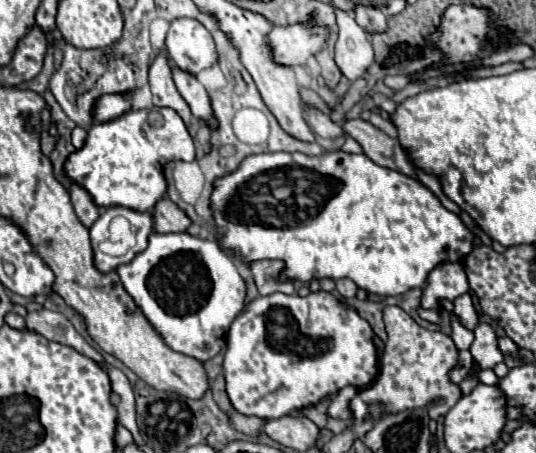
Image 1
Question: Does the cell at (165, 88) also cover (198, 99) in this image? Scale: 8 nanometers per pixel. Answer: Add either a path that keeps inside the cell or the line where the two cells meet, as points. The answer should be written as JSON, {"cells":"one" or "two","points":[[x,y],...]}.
{"cells":"two","points":[[171,64],[175,85],[181,97],[189,105],[194,121]]}

